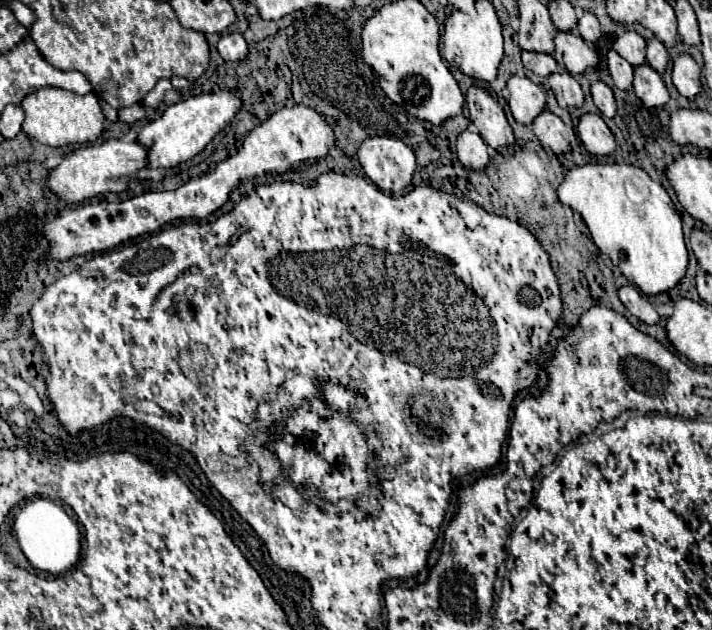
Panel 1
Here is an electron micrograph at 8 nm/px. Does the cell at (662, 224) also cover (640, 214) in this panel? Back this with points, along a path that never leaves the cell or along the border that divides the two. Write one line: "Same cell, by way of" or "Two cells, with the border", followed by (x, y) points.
Same cell, by way of (642, 207)

